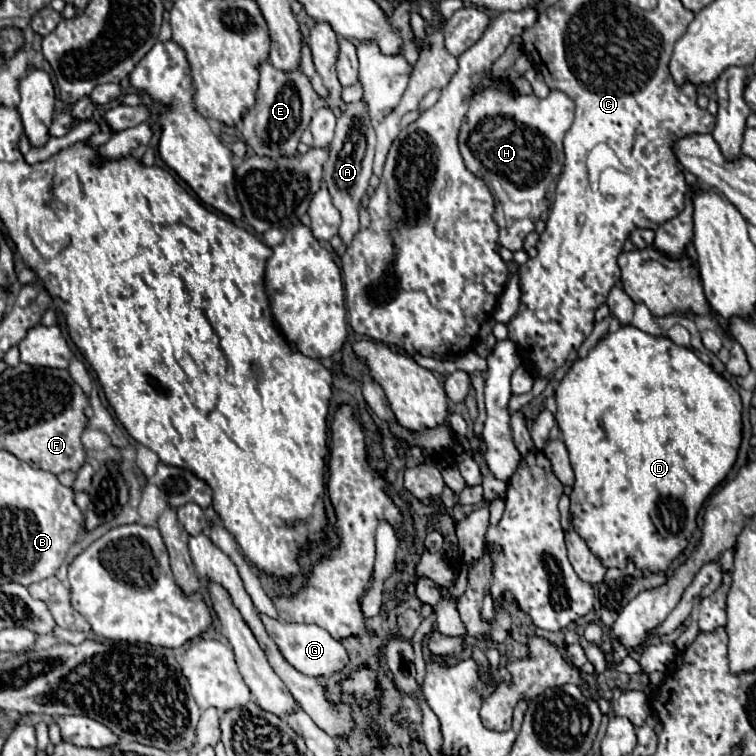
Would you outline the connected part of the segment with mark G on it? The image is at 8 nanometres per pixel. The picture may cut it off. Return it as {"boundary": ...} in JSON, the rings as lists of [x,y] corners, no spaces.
{"boundary":[[[261,615],[269,635],[275,639],[279,651],[283,653],[283,657],[301,673],[309,675],[309,677],[331,677],[335,673],[341,673],[345,669],[345,665],[349,663],[349,653],[345,651],[345,647],[335,641],[325,629],[317,627],[317,625],[293,625],[293,623],[281,623],[275,619],[269,619],[267,615]]]}

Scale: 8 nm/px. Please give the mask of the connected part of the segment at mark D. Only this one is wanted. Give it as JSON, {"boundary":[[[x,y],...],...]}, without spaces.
{"boundary":[[[623,325],[615,333],[607,333],[589,353],[587,357],[575,359],[565,377],[561,379],[557,391],[557,413],[555,421],[563,433],[563,441],[571,455],[571,467],[575,471],[575,485],[571,499],[571,511],[573,511],[573,527],[575,531],[587,541],[589,549],[603,561],[605,567],[623,567],[629,563],[635,563],[635,567],[643,569],[645,575],[665,571],[669,563],[685,549],[691,533],[695,531],[697,513],[703,505],[703,501],[709,497],[709,493],[725,479],[725,475],[731,471],[737,451],[741,445],[741,397],[739,393],[729,385],[725,377],[721,377],[717,371],[713,371],[711,365],[703,363],[691,349],[675,345],[669,337],[655,337],[649,335],[633,325]]]}

